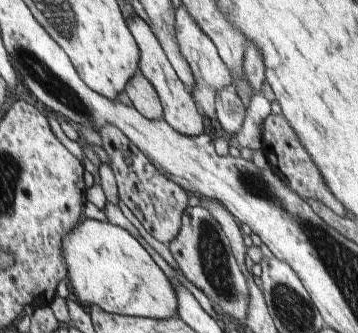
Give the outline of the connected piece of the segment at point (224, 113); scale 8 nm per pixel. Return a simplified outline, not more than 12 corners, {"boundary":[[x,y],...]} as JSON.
{"boundary":[[234,87],[217,92],[217,131],[236,136],[246,107]]}

